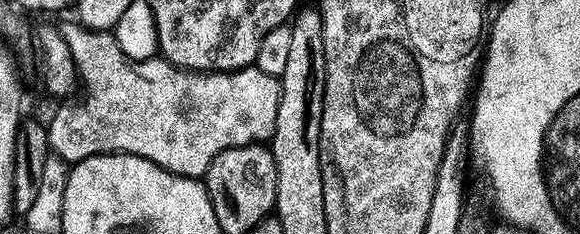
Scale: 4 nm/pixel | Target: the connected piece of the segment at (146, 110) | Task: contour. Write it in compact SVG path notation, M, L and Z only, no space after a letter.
M75 20L62 23L61 29L69 52L73 52L81 90L87 93L84 98L76 97L56 105L59 107L55 115L46 123L50 153L63 162L74 164L98 154L132 154L177 176L202 179L209 164L213 164L221 152L238 146L263 144L273 136L280 84L276 75L261 72L254 64L244 70L200 72L181 70L162 56L138 62L121 52L114 33L91 30Z

